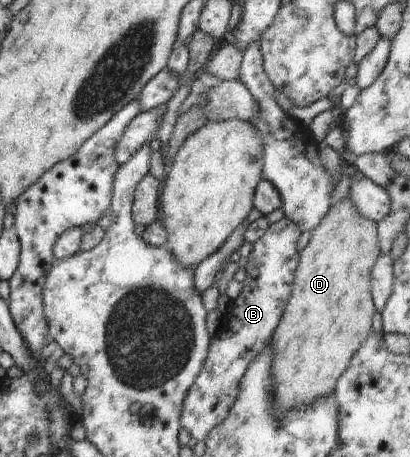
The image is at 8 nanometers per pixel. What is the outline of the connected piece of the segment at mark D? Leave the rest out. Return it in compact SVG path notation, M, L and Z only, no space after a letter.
M350 197L331 206L322 222L312 230L309 243L299 252L290 298L271 338L275 348L271 375L275 380L274 402L279 417L287 410L308 406L333 393L352 355L368 338L376 311L371 295L371 270L381 254L377 223L366 218Z

